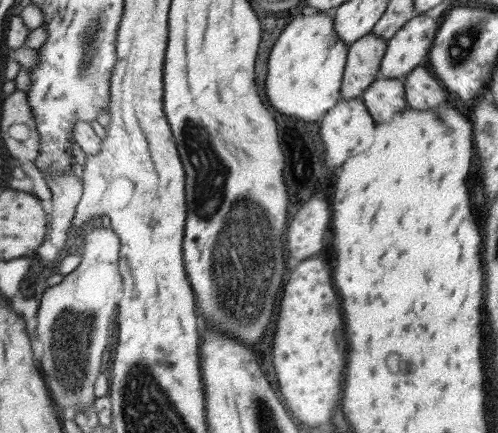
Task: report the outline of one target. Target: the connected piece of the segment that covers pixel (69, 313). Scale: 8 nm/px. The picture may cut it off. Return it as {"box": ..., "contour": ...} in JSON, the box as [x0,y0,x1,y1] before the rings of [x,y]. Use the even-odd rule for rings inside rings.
{"box":[35,228,122,416],"contour":[[[93,228],[84,236],[81,262],[63,280],[47,288],[39,300],[35,334],[43,347],[39,370],[53,405],[65,416],[89,408],[95,400],[93,384],[99,374],[101,356],[107,346],[109,316],[122,296],[118,271],[119,238],[111,228]],[[58,404],[58,405],[57,405]]]}

